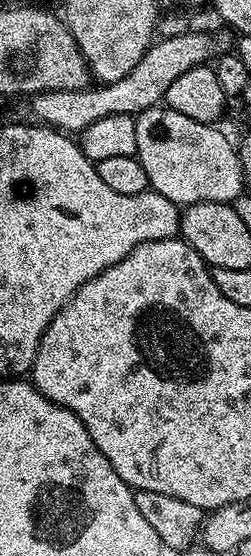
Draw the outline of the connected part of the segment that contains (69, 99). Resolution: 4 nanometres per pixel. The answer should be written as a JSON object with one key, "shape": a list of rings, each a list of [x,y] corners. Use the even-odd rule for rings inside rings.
{"shape":[[[231,31],[224,32],[180,32],[177,36],[168,36],[165,40],[157,39],[142,54],[138,66],[126,74],[126,78],[118,78],[113,84],[89,86],[82,90],[58,90],[57,92],[37,92],[31,97],[28,108],[32,111],[31,119],[37,124],[49,128],[59,128],[61,132],[79,134],[90,126],[90,122],[98,122],[98,118],[106,118],[110,114],[126,114],[136,116],[147,108],[152,108],[163,101],[166,90],[186,70],[194,70],[199,64],[214,62],[219,56],[227,56],[233,51],[234,36]]]}

